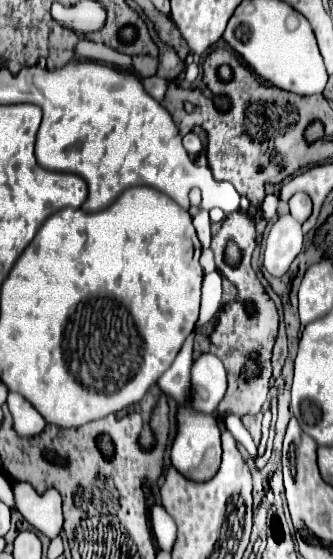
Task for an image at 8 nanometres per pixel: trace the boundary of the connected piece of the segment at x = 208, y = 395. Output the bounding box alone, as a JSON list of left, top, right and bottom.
[190,354,226,414]

